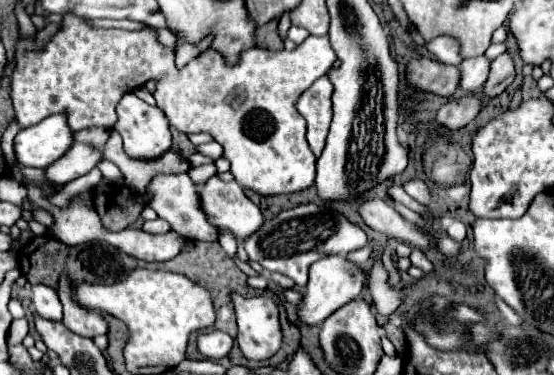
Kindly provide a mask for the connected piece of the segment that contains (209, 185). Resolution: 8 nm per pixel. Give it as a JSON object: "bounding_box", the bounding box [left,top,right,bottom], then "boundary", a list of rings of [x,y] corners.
{"bounding_box":[200,177,264,241],"boundary":[[[212,177],[200,187],[200,197],[210,223],[214,227],[228,227],[242,241],[264,225],[260,207],[244,195],[236,181],[220,181],[218,177]]]}

